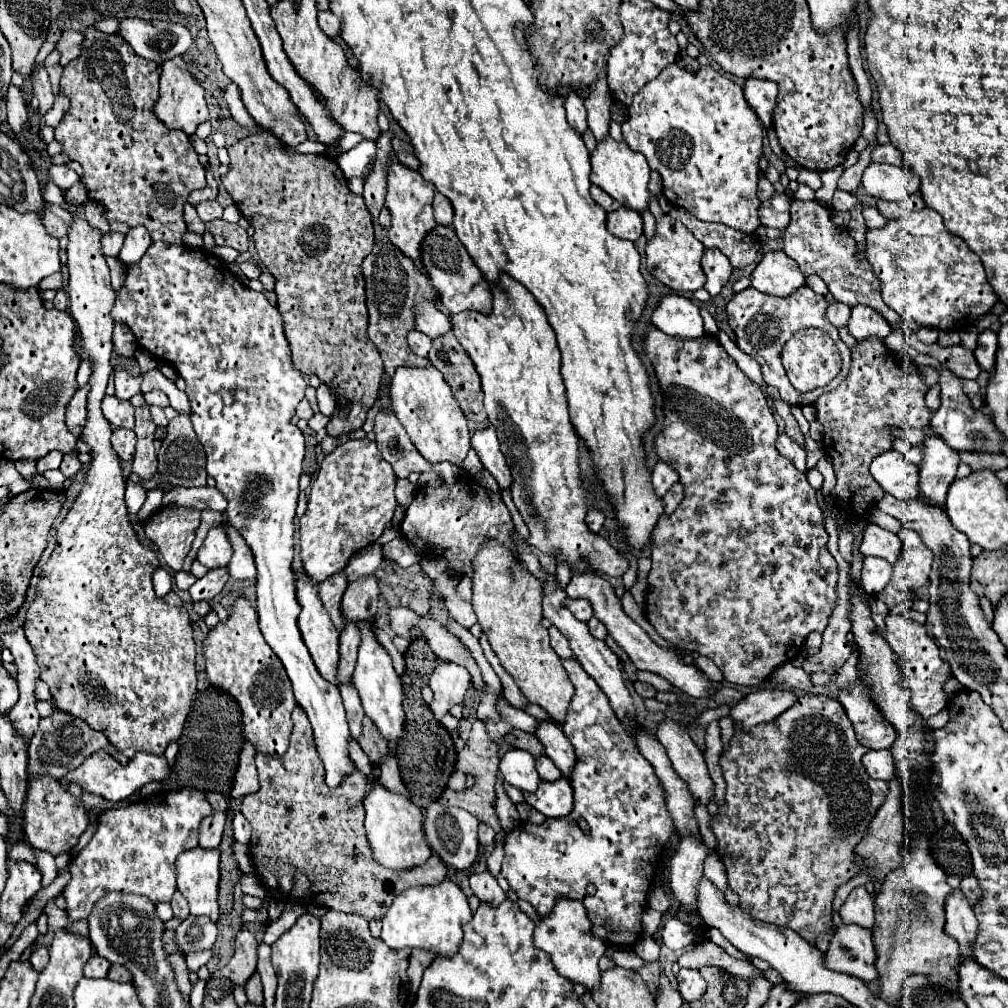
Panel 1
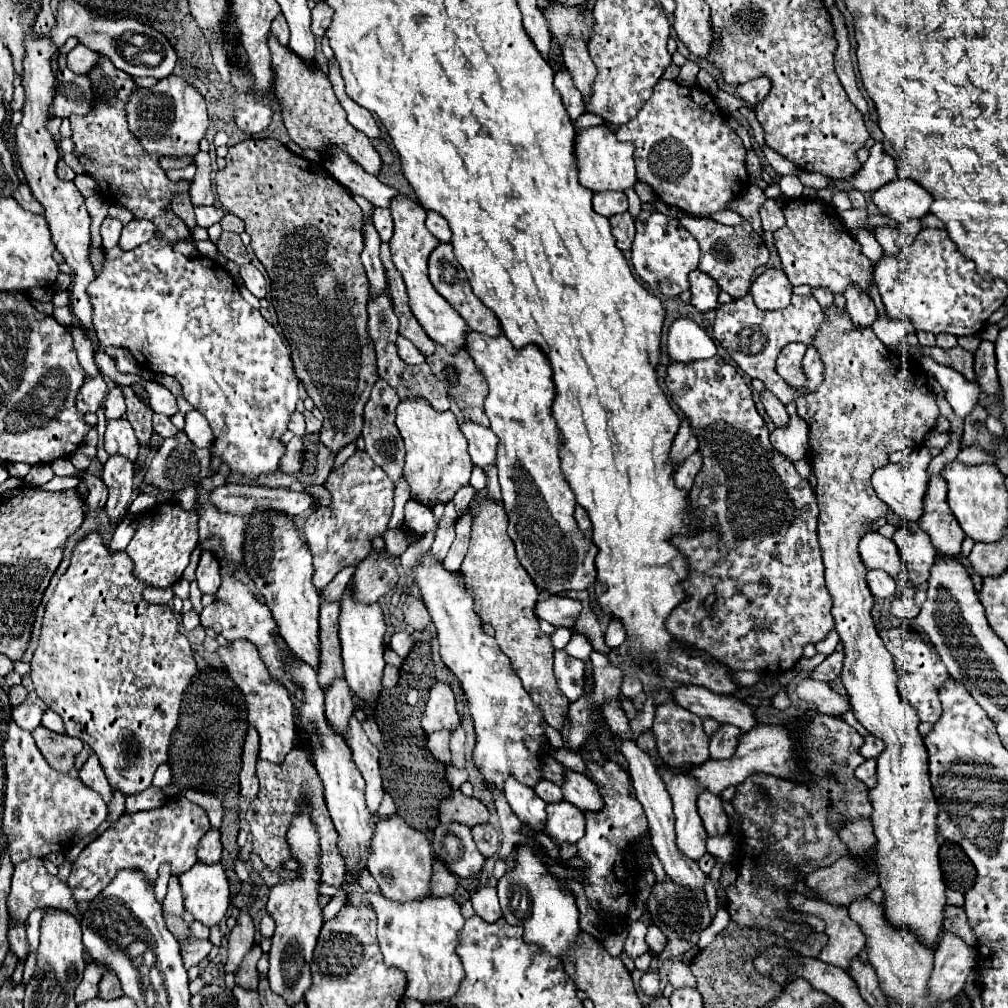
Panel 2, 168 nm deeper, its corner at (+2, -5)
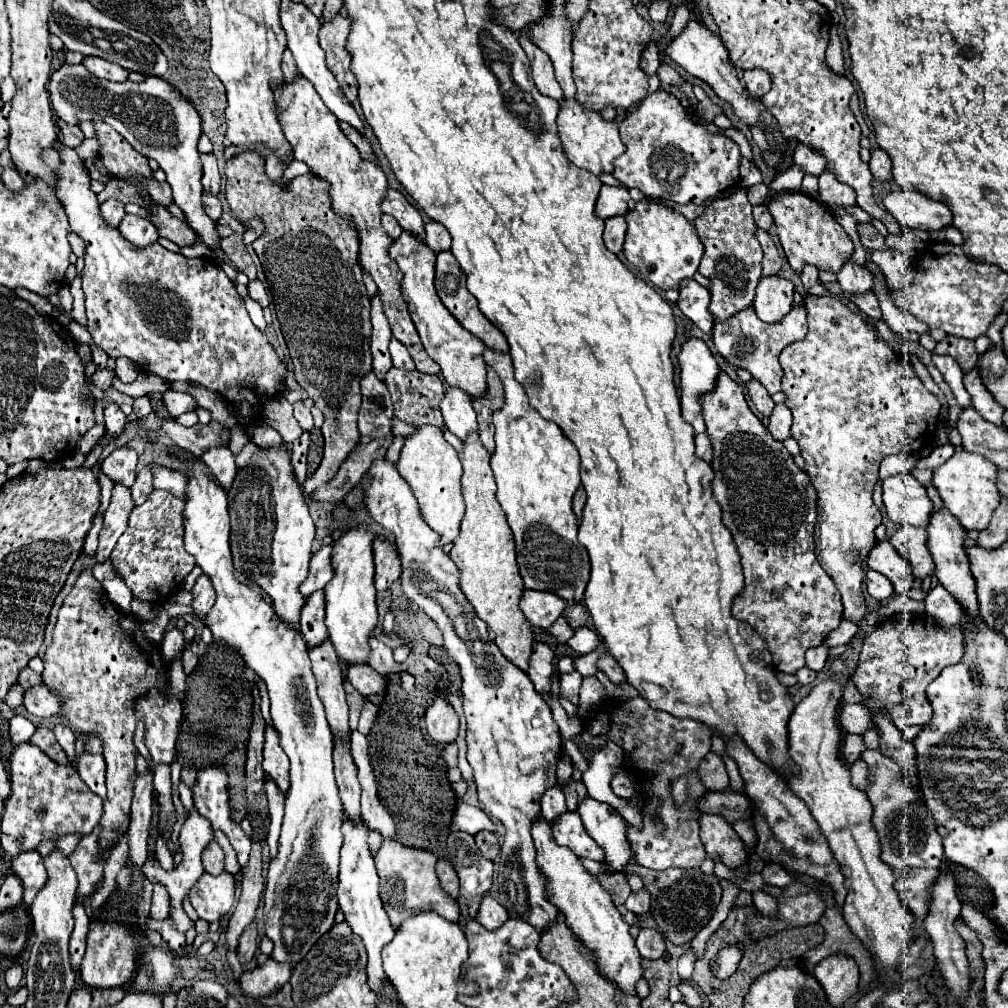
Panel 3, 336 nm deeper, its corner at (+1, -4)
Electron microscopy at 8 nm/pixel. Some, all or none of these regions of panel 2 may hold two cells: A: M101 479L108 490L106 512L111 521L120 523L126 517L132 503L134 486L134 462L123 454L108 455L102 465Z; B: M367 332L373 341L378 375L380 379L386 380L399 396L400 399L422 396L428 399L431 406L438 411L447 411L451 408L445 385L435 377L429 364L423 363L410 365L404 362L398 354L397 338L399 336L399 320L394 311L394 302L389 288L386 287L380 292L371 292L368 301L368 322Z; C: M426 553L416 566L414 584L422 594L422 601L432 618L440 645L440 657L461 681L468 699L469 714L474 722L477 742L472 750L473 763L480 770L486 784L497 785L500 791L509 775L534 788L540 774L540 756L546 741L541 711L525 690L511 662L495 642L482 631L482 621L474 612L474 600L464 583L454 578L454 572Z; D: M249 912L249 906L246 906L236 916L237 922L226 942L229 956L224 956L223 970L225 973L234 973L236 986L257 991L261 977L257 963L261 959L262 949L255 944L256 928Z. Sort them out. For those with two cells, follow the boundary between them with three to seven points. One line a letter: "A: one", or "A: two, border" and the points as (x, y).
A: one
B: one
C: one
D: two, border (255, 945), (249, 949), (235, 972)

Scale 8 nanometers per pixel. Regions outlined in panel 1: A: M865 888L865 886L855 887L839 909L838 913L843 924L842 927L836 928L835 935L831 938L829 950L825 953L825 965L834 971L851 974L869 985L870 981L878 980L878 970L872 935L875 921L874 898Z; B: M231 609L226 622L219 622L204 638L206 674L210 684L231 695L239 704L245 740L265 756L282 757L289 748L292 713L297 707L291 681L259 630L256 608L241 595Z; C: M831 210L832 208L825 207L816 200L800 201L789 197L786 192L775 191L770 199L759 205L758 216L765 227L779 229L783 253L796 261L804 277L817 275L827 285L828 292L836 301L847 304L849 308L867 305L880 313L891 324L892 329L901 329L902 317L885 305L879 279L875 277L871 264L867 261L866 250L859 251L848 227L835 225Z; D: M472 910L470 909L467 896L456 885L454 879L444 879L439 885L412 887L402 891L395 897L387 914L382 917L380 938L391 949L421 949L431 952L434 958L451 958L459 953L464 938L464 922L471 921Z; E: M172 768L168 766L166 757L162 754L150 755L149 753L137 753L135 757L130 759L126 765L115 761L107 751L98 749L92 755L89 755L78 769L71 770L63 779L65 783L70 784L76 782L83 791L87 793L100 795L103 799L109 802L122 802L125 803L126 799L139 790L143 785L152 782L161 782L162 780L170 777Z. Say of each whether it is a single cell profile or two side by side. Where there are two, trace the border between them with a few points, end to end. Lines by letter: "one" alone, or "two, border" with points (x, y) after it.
A: two, border (842, 925), (858, 924), (871, 930)
B: one
C: two, border (791, 198), (788, 210), (790, 218), (781, 233)
D: one
E: one

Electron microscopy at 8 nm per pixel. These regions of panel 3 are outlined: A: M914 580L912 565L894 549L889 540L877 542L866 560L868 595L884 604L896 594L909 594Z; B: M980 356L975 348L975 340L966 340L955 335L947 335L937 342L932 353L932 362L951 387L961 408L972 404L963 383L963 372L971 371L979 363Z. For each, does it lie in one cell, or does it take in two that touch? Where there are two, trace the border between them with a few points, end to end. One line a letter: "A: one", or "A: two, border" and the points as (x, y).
A: two, border (866, 568), (868, 567), (880, 572), (892, 585), (895, 594)
B: two, border (933, 353), (949, 354), (963, 371)

